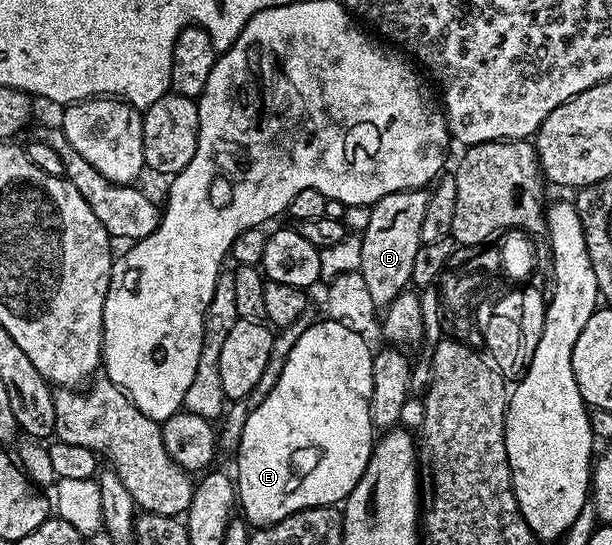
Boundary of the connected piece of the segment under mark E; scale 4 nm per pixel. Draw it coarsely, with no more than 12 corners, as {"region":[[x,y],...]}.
{"region":[[322,318],[244,424],[251,525],[338,506],[374,452],[374,352]]}

